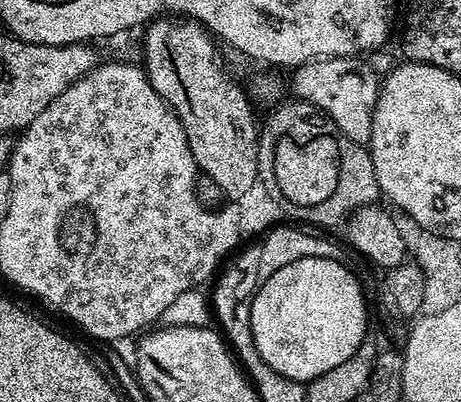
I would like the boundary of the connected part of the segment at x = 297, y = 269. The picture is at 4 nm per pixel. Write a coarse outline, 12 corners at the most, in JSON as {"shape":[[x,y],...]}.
{"shape":[[303,257],[253,296],[275,372],[336,367],[369,334],[340,259]]}

